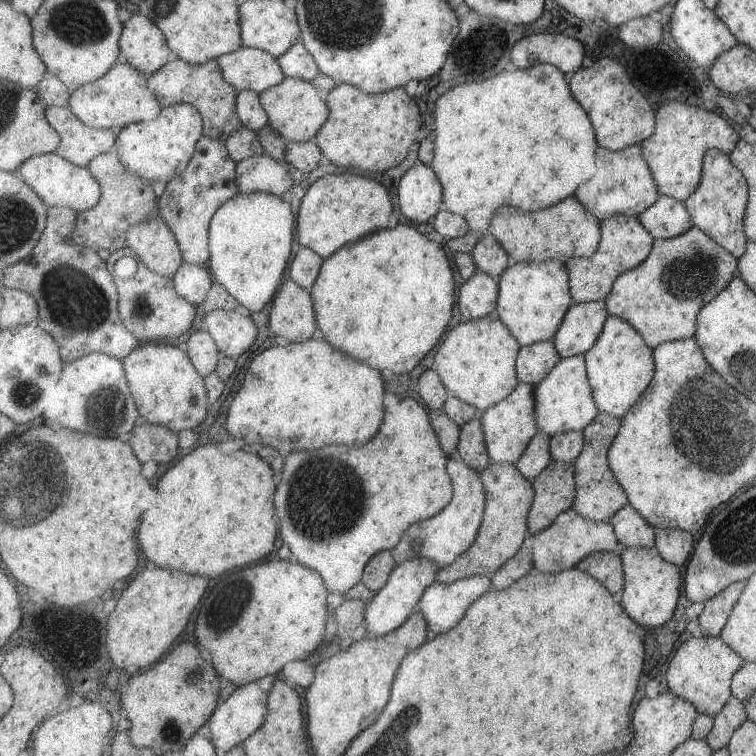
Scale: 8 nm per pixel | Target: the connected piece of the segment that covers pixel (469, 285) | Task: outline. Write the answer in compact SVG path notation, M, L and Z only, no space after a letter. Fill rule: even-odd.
M479 270L465 281L458 295L458 310L463 321L472 321L496 314L500 298L500 277Z

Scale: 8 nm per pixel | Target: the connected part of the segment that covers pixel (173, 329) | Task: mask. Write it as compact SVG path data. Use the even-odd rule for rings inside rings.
M129 246L118 251L112 251L108 258L110 271L116 280L118 291L120 292L120 313L125 326L144 343L161 341L163 338L173 338L185 334L197 316L196 305L191 304L185 297L177 292L174 279L164 277L153 272L142 258ZM130 256L137 260L137 270L132 278L123 280L115 275L115 264L119 258Z

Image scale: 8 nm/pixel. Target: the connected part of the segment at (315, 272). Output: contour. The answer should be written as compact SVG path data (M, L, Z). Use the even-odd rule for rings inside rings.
M301 247L290 266L290 278L297 284L308 290L316 283L319 278L322 267L324 266L324 257L317 254L312 248Z

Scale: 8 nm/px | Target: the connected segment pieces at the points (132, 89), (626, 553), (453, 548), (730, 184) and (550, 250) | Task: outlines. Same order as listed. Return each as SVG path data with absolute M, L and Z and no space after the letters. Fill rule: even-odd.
M121 60L104 77L84 84L72 93L70 107L91 128L114 130L143 121L154 121L163 110L156 93L149 88L148 76L128 61Z
M625 503L608 522L612 524L616 539L623 546L620 555L623 561L624 586L619 598L624 605L624 611L637 621L644 631L657 628L671 618L679 602L679 569L661 558L654 547L657 530L628 503Z
M449 458L448 471L454 486L452 503L437 516L415 523L405 531L400 543L392 550L399 565L408 560L421 558L434 560L440 568L445 569L476 543L481 525L484 523L488 499L481 473L470 467L462 458Z
M717 149L705 151L700 173L697 188L683 202L691 216L692 226L704 232L713 242L738 259L743 254L744 244L748 241L743 228L744 210L748 199L745 177L736 166L733 166L728 155Z
M573 196L561 204L540 211L526 211L522 208L504 206L496 212L491 232L504 245L507 252L518 261L562 260L567 263L573 257L588 257L595 254L599 246L599 225L596 216L581 206Z

